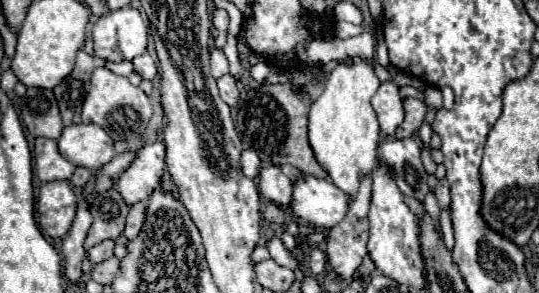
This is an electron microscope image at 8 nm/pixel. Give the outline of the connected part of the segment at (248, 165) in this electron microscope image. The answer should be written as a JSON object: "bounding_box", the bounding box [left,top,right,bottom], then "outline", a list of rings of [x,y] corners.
{"bounding_box":[241,150,261,178],"outline":[[[245,150],[241,154],[241,170],[247,178],[257,178],[259,176],[259,170],[261,170],[261,160],[257,156],[255,150]]]}

